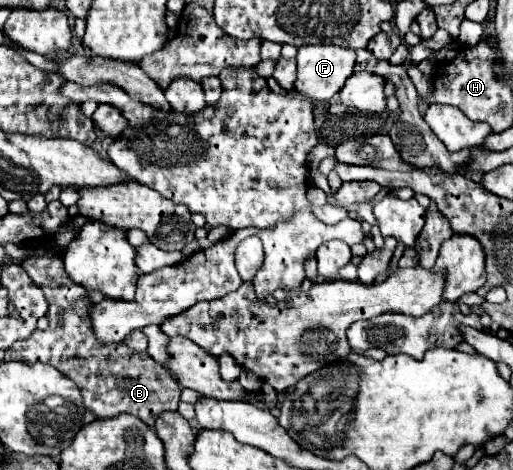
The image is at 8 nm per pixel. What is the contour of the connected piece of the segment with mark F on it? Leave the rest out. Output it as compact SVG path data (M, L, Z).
M303 44L297 50L297 80L295 90L305 94L309 100L331 100L345 84L345 80L353 74L355 66L355 52L329 46L329 44Z

